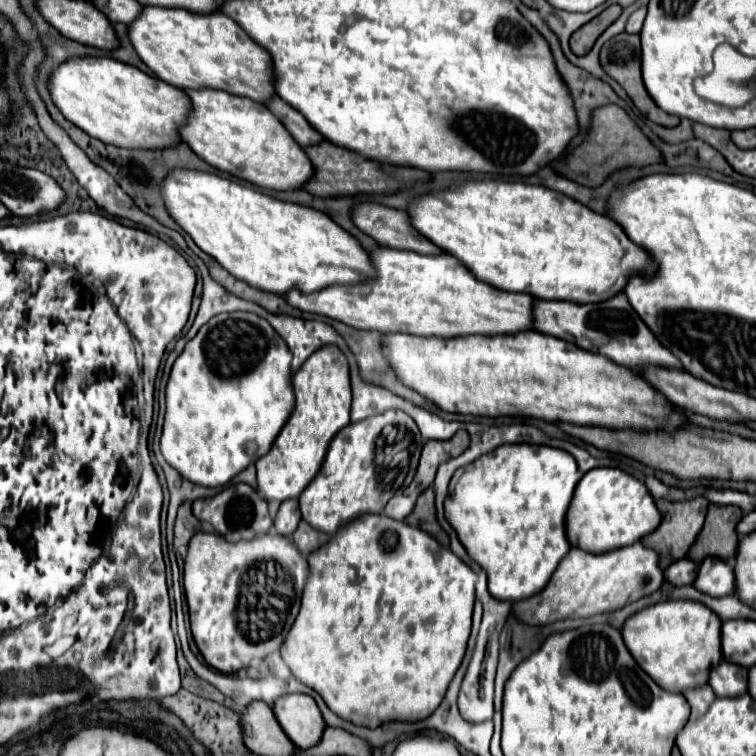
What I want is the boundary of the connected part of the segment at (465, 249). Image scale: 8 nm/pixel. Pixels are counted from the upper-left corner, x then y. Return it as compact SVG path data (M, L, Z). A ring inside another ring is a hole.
M468 181L414 199L408 215L424 237L458 257L476 279L538 299L598 303L624 291L630 275L650 277L656 271L652 255L632 243L614 219L542 185Z

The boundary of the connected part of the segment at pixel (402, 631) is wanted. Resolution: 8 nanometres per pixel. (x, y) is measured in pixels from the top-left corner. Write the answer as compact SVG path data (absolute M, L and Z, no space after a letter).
M360 515L358 519L354 519L354 523L346 523L346 527L340 527L326 545L322 545L320 549L308 555L308 565L310 565L310 575L302 593L300 613L280 647L282 659L292 671L292 675L306 687L314 689L338 717L352 721L354 725L380 727L382 723L388 721L414 723L430 717L432 711L436 711L438 703L444 699L446 687L466 653L466 643L472 629L472 605L474 605L474 585L476 585L474 571L466 563L462 563L450 549L442 547L436 539L432 539L428 533L420 531L418 527L406 525L404 521L394 521L386 515Z

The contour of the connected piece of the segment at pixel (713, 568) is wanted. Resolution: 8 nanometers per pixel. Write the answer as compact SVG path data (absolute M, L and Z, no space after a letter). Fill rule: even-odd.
M706 557L698 567L698 577L692 583L698 591L706 591L706 595L722 597L734 591L734 571L732 567L716 557Z

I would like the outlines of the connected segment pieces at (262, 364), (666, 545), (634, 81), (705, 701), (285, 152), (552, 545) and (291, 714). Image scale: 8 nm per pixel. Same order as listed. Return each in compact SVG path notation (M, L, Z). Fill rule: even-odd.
M222 313L202 325L174 361L166 385L166 419L160 439L164 459L196 485L222 487L260 457L258 445L262 445L262 455L266 455L294 409L290 363L292 355L286 341L256 313Z
M696 497L696 499L690 499L690 501L666 501L666 499L660 499L660 501L656 501L656 507L662 513L662 523L658 525L658 529L650 537L644 537L642 543L646 547L650 547L650 549L660 551L658 557L662 557L660 563L662 563L662 569L664 569L668 563L674 563L674 561L686 557L690 545L694 543L696 535L700 533L700 529L704 525L708 499L706 497ZM660 533L662 533L662 547L660 547Z
M620 33L616 37L612 37L600 51L600 63L604 67L604 71L616 79L628 93L628 97L634 101L634 105L654 123L664 125L664 127L676 127L680 123L680 119L676 115L668 115L664 113L660 107L656 107L656 103L652 101L652 97L648 95L644 83L642 83L642 75L640 75L640 35L630 35L630 33Z
M708 685L684 691L684 697L688 699L688 703L692 707L692 717L690 719L698 719L698 715L704 715L706 707L710 707L710 703L716 699L714 691Z
M214 89L186 93L192 99L194 113L188 117L186 127L180 129L180 135L208 165L272 191L302 189L302 183L314 175L314 167L310 167L310 159L306 159L302 147L266 105Z
M500 445L492 453L478 457L474 463L460 467L450 481L450 491L444 503L446 521L458 533L460 543L488 575L488 591L496 599L520 601L530 595L536 595L546 587L550 575L570 551L566 539L564 517L574 493L576 483L580 481L580 471L576 459L548 445Z
M290 693L280 697L274 705L274 715L282 725L284 733L292 739L296 747L314 747L322 739L326 723L316 701L304 693Z

